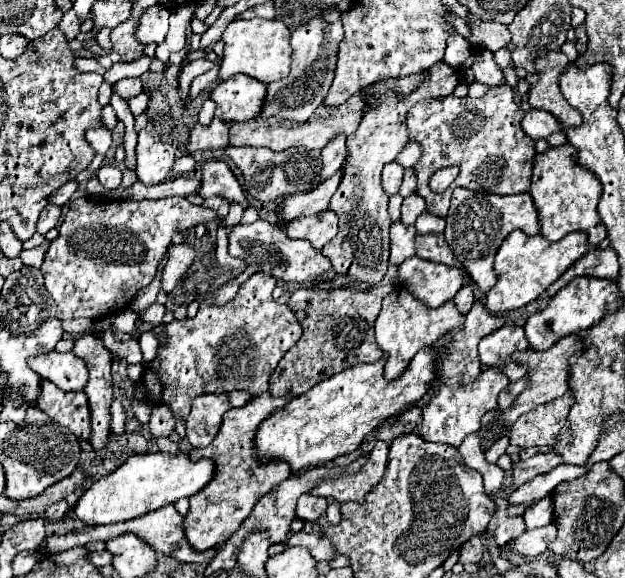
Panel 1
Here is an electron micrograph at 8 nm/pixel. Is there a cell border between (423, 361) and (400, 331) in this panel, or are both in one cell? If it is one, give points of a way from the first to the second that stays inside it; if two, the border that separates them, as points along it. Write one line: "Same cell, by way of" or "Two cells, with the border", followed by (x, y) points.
Two cells, with the border (383, 355), (387, 356), (383, 369), (384, 378), (392, 381), (404, 375), (406, 368), (419, 351), (431, 347)

